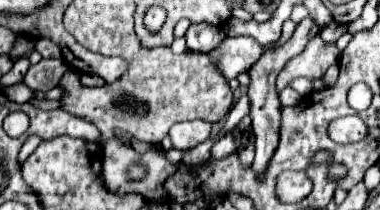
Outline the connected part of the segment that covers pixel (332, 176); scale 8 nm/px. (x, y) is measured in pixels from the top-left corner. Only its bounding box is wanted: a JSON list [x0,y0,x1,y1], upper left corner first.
[328,162,348,182]

